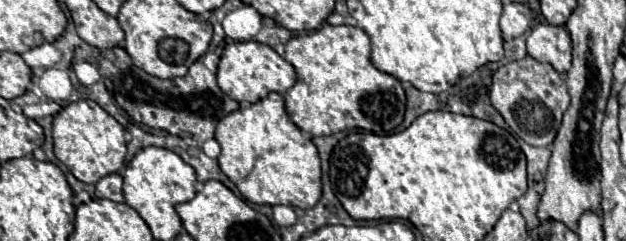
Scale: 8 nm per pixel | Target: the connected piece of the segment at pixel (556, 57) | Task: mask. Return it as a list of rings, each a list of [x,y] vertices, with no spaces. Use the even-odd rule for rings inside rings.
[[[540,24],[532,28],[530,36],[526,38],[528,54],[538,60],[550,64],[558,72],[568,72],[572,64],[572,42],[562,26]]]

